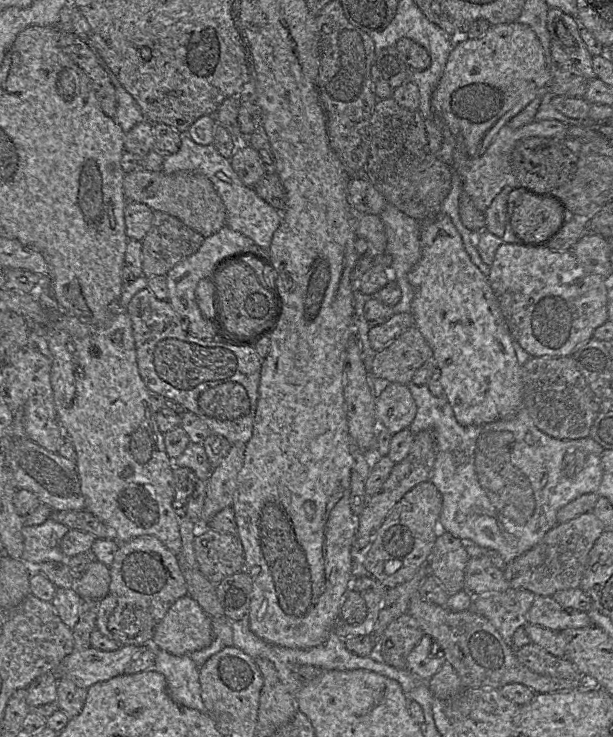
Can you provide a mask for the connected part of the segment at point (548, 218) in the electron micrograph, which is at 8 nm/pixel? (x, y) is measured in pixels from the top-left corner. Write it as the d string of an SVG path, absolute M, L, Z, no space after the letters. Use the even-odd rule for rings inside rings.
M521 194L515 201L510 224L521 243L543 241L563 220L564 204L551 197Z

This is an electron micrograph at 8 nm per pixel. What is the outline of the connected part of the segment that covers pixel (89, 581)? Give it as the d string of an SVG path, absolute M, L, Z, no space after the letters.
M94 559L73 589L82 599L101 600L109 593L110 580L109 567Z

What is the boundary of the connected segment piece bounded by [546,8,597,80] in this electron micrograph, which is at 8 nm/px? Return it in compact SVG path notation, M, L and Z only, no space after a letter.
M550 8L546 26L553 41L557 41L570 56L582 75L587 80L597 78L592 67L593 56L581 38L581 25L577 18L564 13L560 9Z

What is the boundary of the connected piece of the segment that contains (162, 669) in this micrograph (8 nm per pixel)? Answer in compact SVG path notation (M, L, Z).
M156 649L152 670L164 675L172 699L185 707L206 713L201 698L199 667L189 655L173 655Z

